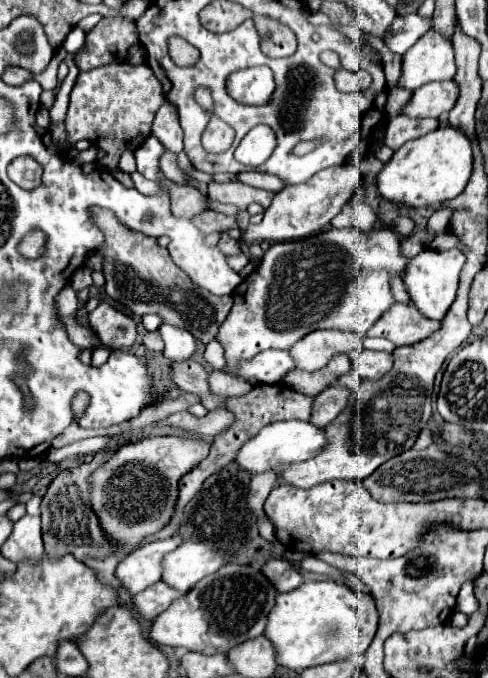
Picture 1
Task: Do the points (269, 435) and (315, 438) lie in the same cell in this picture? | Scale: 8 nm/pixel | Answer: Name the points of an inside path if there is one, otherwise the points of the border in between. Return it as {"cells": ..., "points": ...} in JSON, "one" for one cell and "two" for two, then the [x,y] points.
{"cells":"one","points":[[292,441]]}

